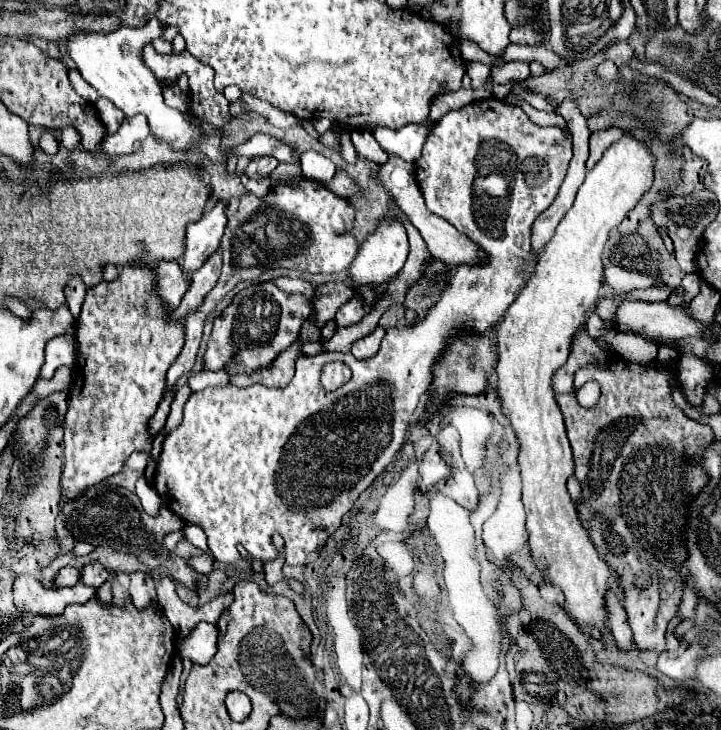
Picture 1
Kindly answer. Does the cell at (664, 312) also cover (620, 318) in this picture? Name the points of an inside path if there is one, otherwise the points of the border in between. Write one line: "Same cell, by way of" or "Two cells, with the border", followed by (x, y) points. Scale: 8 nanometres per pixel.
Same cell, by way of (642, 310)

